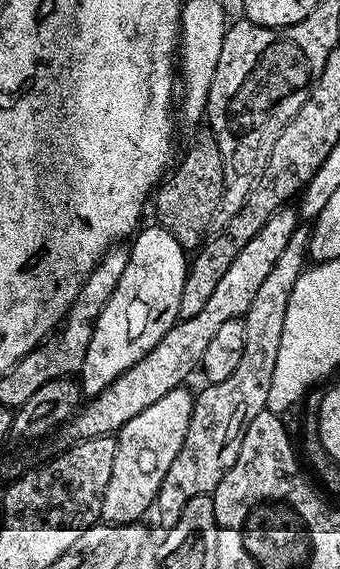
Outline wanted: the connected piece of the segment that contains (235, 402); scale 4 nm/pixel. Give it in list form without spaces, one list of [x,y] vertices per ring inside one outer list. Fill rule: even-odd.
[[[298,226],[295,234],[291,234],[291,242],[287,242],[283,254],[275,261],[271,274],[259,285],[251,310],[247,310],[243,318],[247,339],[235,374],[223,382],[206,383],[205,389],[196,393],[187,438],[183,438],[183,446],[163,478],[163,486],[159,486],[155,513],[162,529],[171,529],[179,522],[183,506],[187,506],[191,498],[208,496],[217,489],[219,482],[223,482],[223,474],[227,474],[227,470],[235,466],[235,458],[239,458],[239,446],[243,446],[243,434],[251,418],[266,411],[267,393],[271,390],[271,378],[275,378],[275,361],[283,338],[283,318],[287,318],[287,302],[291,302],[295,282],[306,271],[308,254],[309,228]]]

